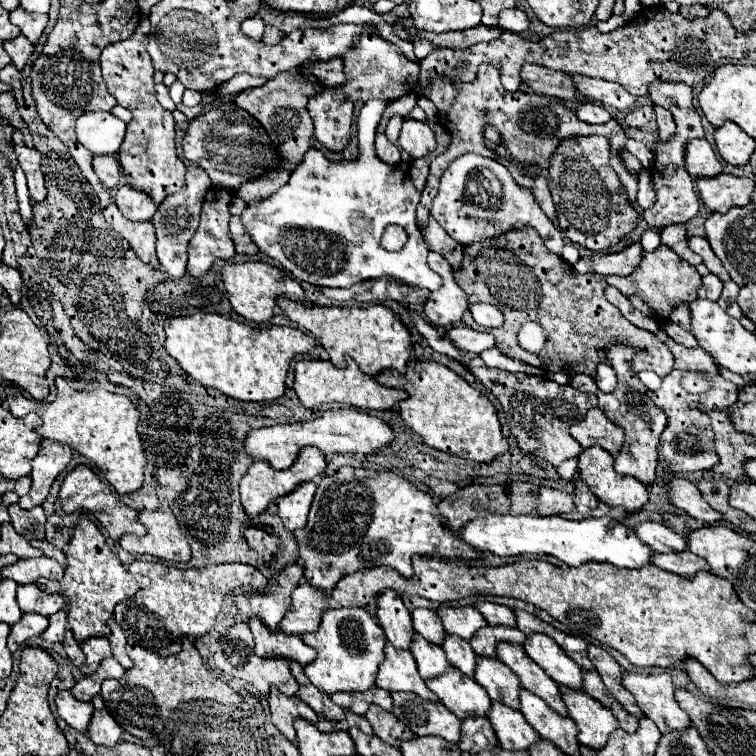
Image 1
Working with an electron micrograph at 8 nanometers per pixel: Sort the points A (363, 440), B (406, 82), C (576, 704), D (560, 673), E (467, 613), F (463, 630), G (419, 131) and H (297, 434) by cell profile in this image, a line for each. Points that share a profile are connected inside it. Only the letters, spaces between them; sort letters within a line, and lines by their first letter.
A H
B
C
D
E F
G

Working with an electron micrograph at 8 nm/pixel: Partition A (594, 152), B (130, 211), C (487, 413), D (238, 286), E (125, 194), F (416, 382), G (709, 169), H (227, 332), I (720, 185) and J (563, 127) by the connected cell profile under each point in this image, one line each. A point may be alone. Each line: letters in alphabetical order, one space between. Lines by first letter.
A
B E
C F
D
G
H
I
J

